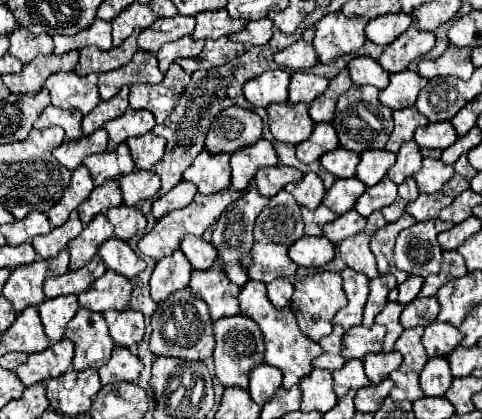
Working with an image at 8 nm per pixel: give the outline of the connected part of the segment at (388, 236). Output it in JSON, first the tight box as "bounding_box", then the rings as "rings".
{"bounding_box":[370,214,416,282],"rings":[[[402,214],[396,222],[390,222],[386,224],[384,228],[380,228],[372,240],[370,240],[370,248],[376,256],[376,262],[378,262],[378,272],[380,274],[394,274],[398,282],[406,280],[408,274],[398,270],[396,264],[394,264],[394,254],[392,254],[392,248],[394,248],[394,242],[396,242],[396,236],[400,234],[400,230],[404,228],[410,228],[416,220],[410,216],[410,214]]]}

